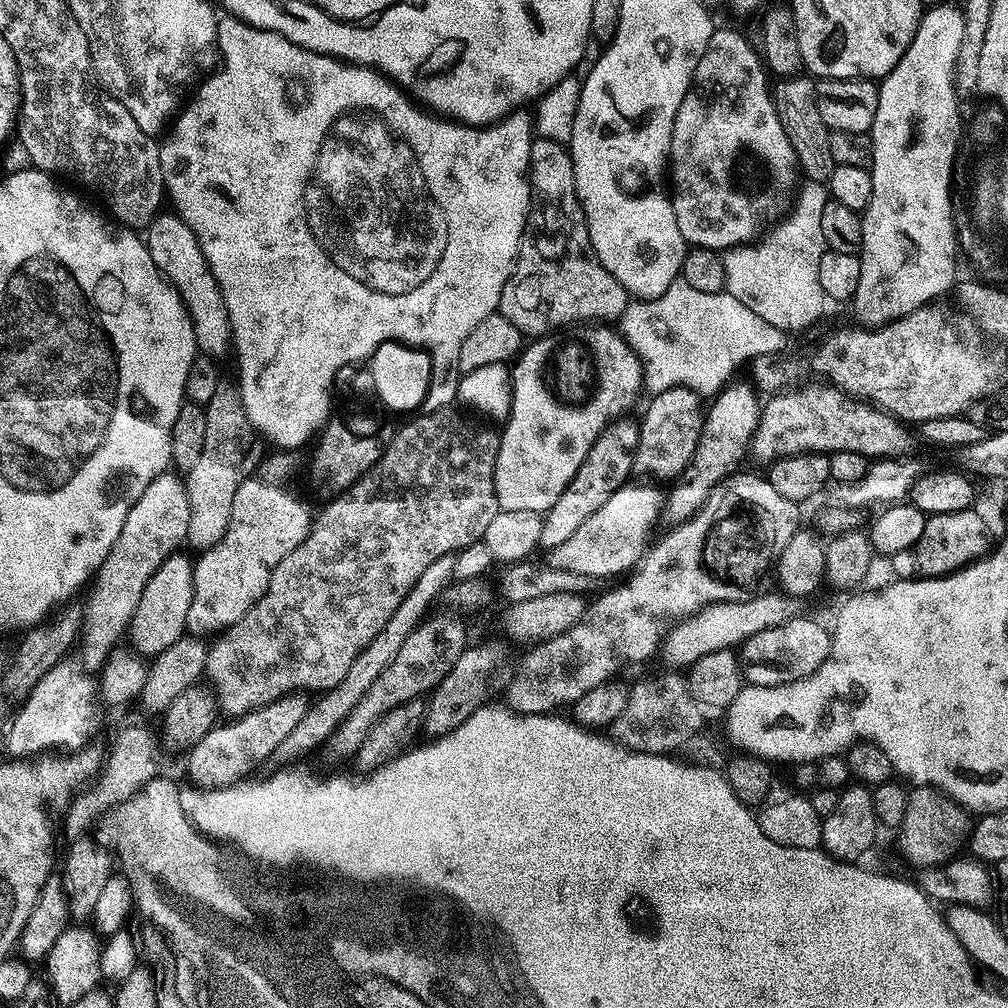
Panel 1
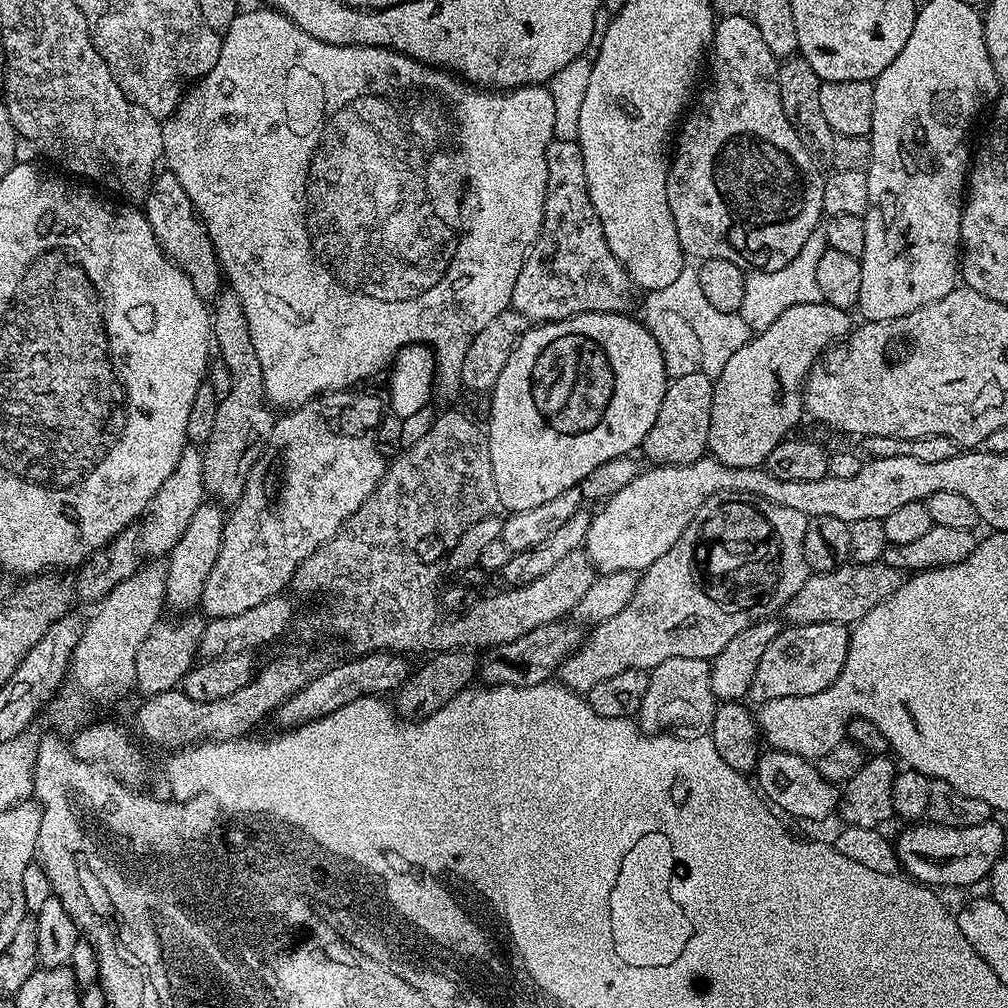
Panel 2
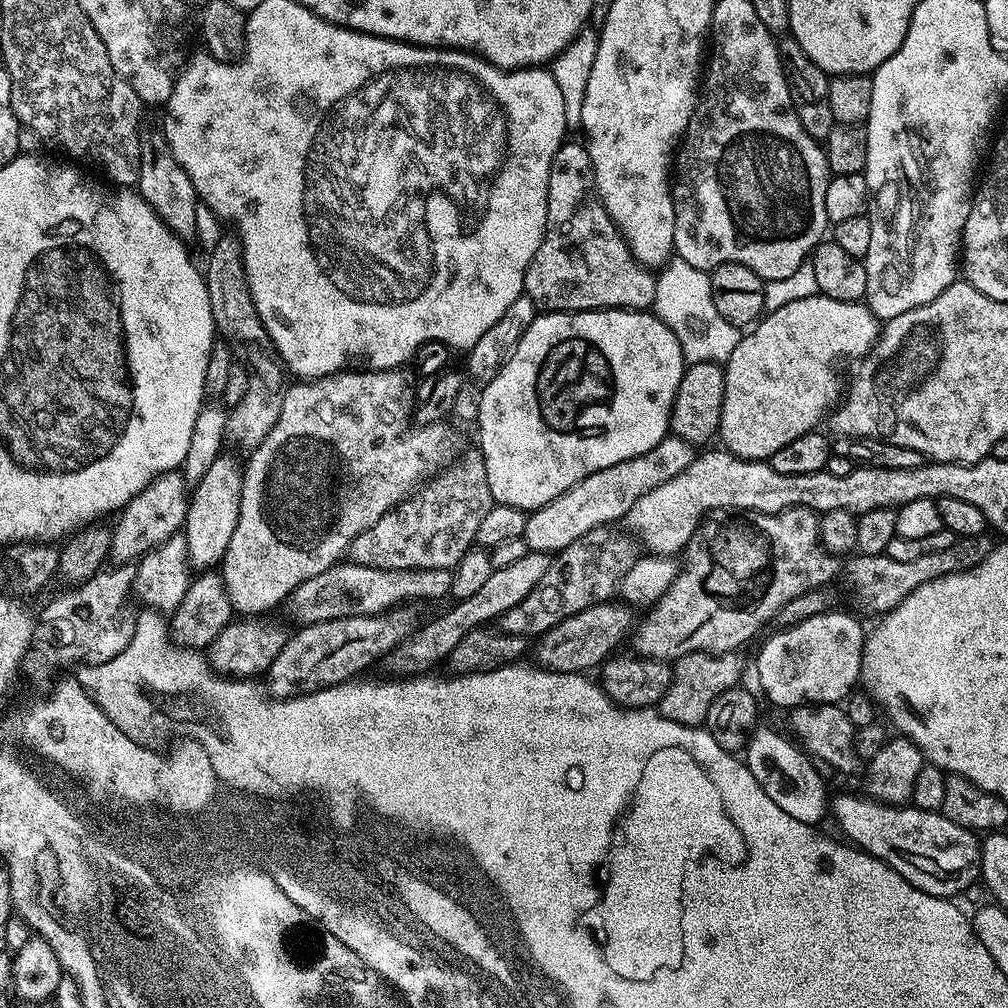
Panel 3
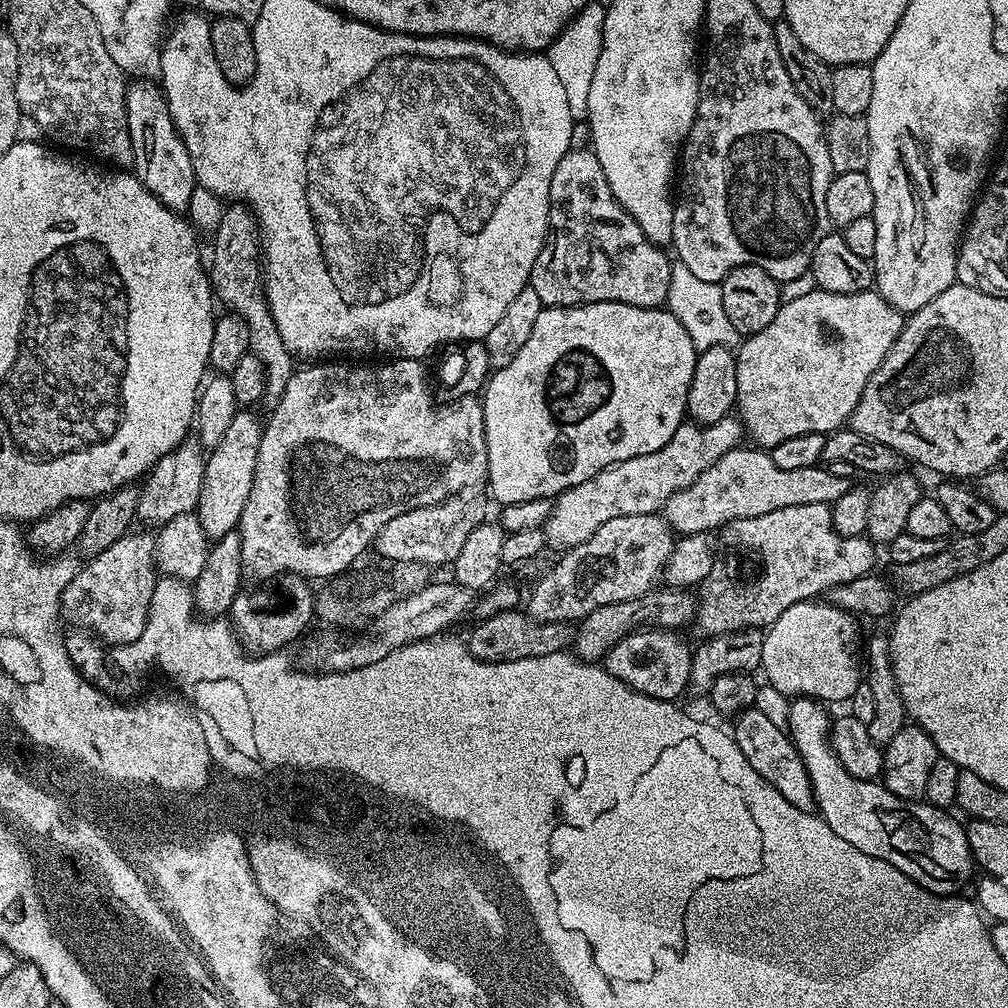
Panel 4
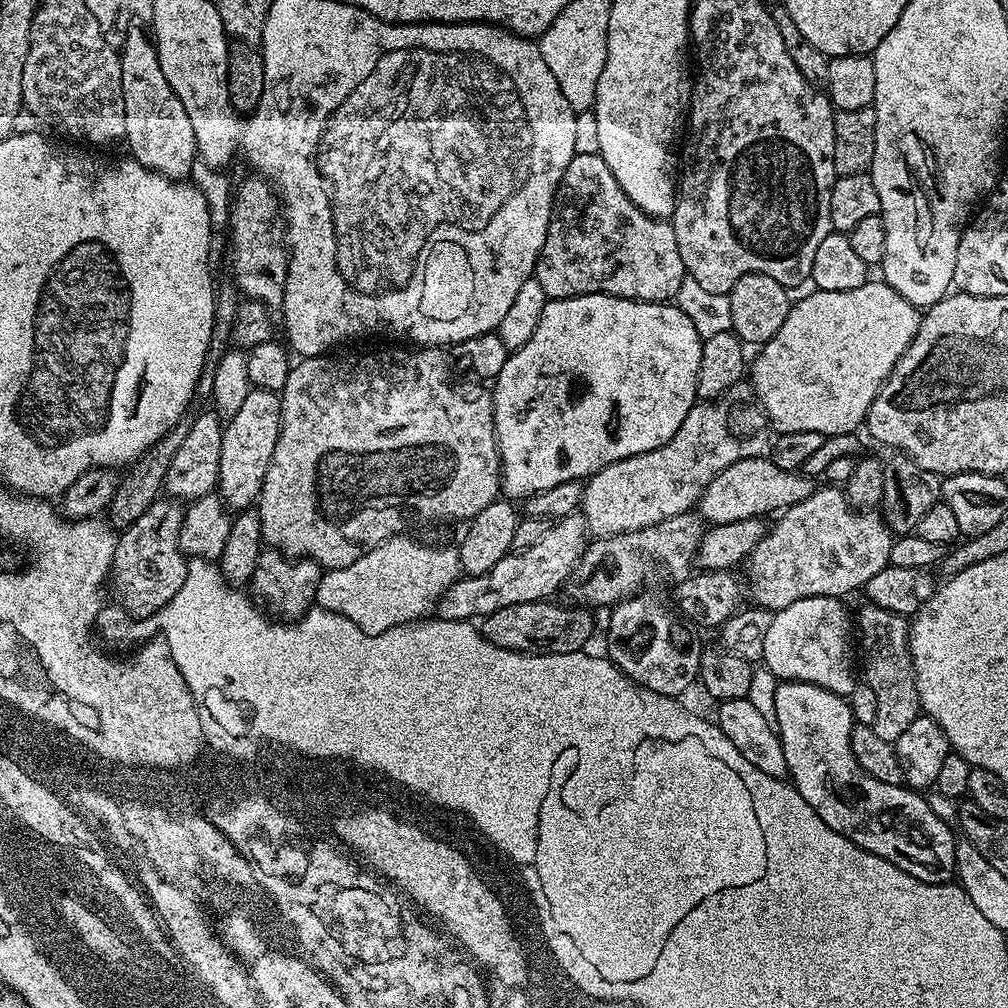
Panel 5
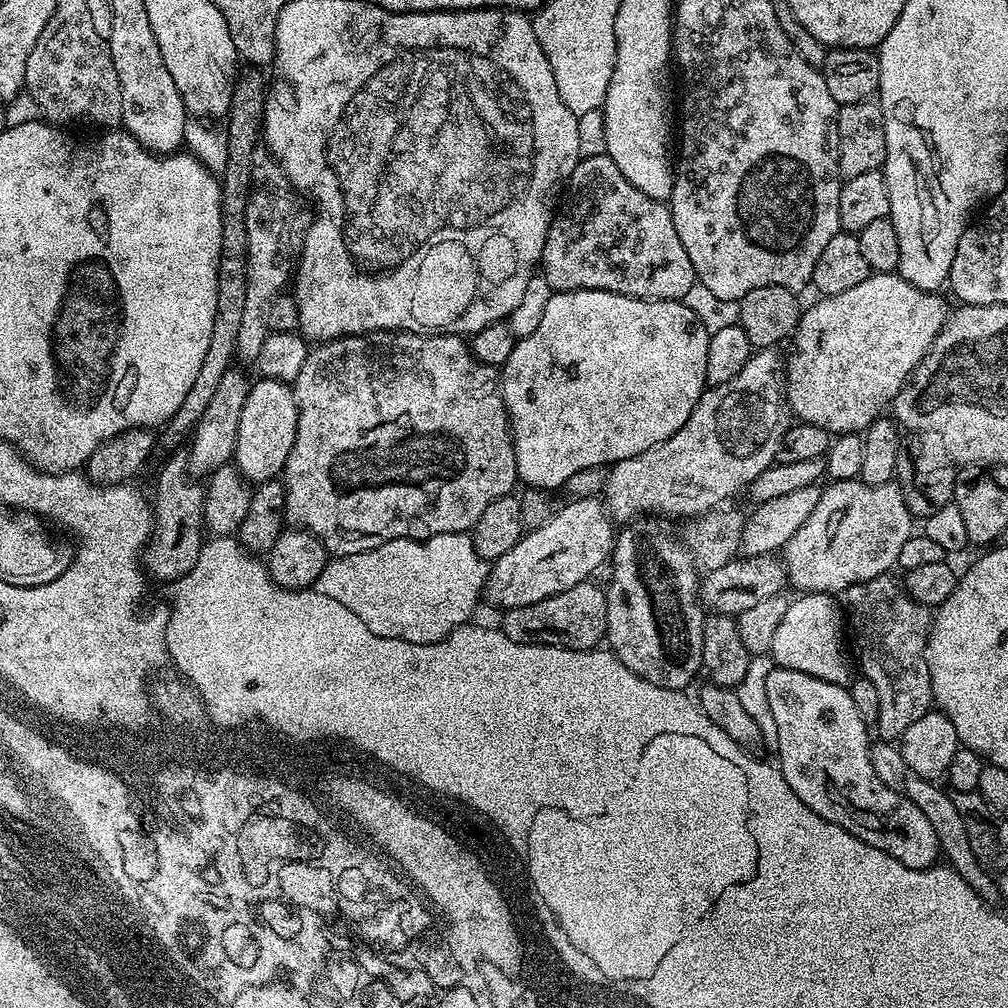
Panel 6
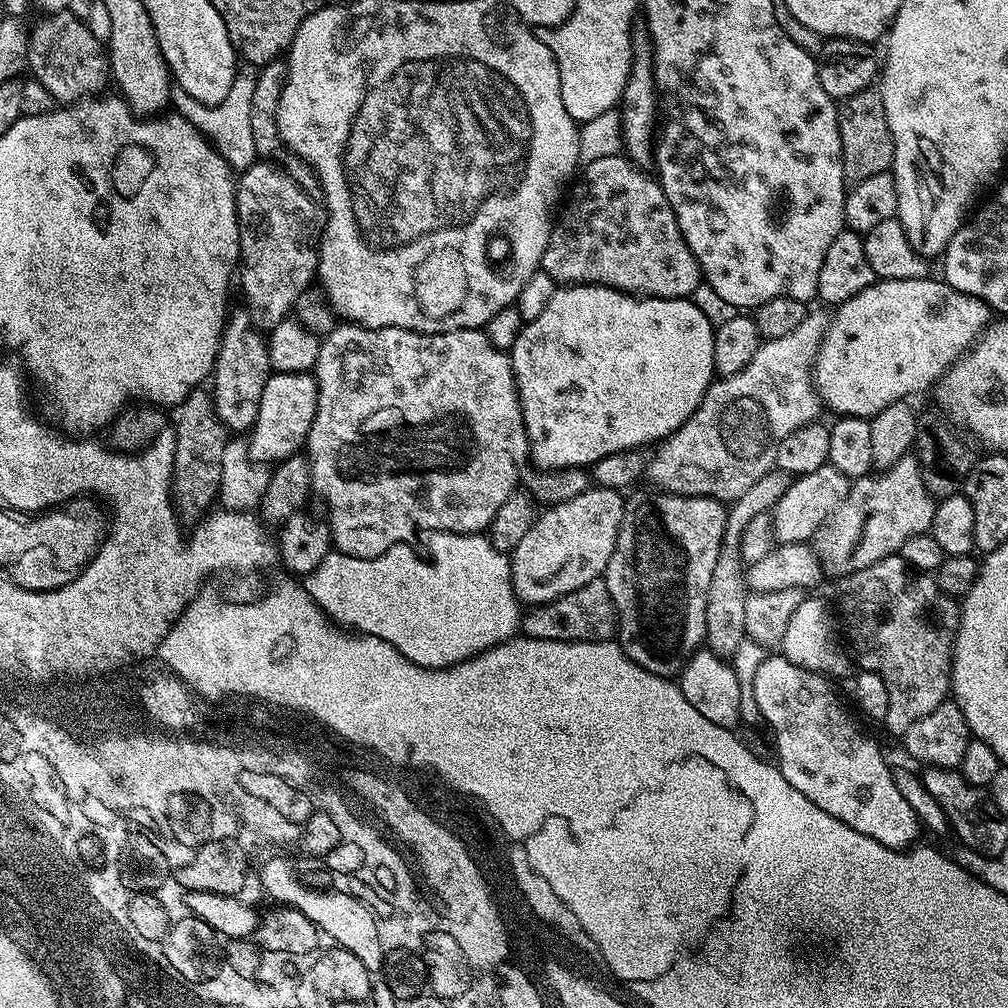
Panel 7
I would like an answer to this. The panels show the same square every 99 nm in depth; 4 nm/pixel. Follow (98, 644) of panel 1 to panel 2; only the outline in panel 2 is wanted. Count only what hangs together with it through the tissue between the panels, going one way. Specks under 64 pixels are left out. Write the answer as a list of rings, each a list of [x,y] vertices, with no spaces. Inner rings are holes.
[[[185,447],[178,458],[178,466],[170,470],[170,478],[162,482],[158,494],[154,494],[148,511],[144,513],[138,524],[138,539],[143,555],[148,558],[164,558],[186,534],[186,526],[190,526],[190,518],[194,518],[194,510],[205,503],[204,491],[204,453],[199,447]]]

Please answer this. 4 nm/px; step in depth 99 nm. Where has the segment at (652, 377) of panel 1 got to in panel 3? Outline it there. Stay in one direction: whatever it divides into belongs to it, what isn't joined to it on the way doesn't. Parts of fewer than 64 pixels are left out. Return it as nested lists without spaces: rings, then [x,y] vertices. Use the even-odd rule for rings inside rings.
[[[679,258],[668,261],[663,271],[656,276],[656,293],[652,308],[654,315],[663,324],[670,326],[670,330],[674,330],[674,334],[678,338],[678,346],[682,346],[682,354],[688,364],[710,362],[711,364],[723,365],[730,358],[730,354],[734,354],[734,346],[738,346],[742,335],[741,329],[735,324],[726,322],[726,318],[722,318],[722,314],[718,314],[718,306],[714,306],[714,298],[712,297],[711,275],[690,266],[690,262]]]

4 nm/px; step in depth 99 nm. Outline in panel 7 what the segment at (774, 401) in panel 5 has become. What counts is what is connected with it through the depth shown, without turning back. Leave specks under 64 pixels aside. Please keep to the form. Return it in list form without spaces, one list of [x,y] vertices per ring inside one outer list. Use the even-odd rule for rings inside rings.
[[[910,278],[909,280],[881,280],[866,286],[854,298],[839,305],[831,313],[824,341],[816,355],[812,379],[825,409],[833,408],[836,414],[871,418],[886,406],[899,400],[907,401],[933,387],[959,356],[963,356],[990,323],[990,309],[978,298],[954,290],[943,279]]]

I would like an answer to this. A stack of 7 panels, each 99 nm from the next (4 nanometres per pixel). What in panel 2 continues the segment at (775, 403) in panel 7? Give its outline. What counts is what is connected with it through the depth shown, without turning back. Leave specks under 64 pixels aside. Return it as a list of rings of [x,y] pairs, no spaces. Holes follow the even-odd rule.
[[[631,455],[619,456],[610,462],[599,464],[589,474],[582,487],[577,486],[566,490],[562,494],[558,494],[558,498],[550,498],[550,502],[542,502],[542,506],[533,506],[531,510],[508,512],[503,517],[504,525],[502,526],[500,539],[504,540],[506,546],[510,546],[513,554],[525,552],[542,542],[546,542],[546,538],[550,538],[550,534],[554,534],[554,530],[558,530],[558,526],[562,526],[576,512],[581,511],[583,504],[580,503],[583,502],[584,496],[588,500],[603,501],[605,498],[615,494],[618,490],[622,490],[622,486],[626,486],[626,482],[634,479],[642,471],[642,468],[641,465],[636,465],[632,459],[633,457]]]

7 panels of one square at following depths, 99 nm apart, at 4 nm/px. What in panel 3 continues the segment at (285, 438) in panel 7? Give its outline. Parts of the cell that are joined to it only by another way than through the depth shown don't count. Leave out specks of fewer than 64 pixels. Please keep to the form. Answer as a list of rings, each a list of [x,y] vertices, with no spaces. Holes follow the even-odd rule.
[[[222,454],[191,489],[182,535],[188,551],[188,564],[193,569],[212,570],[223,561],[226,546],[230,546],[230,538],[234,535],[234,526],[238,526],[243,481],[241,465],[236,465],[228,454]]]

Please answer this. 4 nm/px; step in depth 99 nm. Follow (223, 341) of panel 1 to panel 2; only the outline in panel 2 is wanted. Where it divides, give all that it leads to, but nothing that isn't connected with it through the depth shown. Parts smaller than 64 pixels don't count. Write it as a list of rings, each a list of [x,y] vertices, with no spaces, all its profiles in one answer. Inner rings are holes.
[[[157,171],[152,180],[152,189],[142,201],[142,211],[150,222],[150,230],[154,230],[154,238],[165,258],[184,271],[186,278],[190,280],[190,286],[194,286],[194,290],[204,301],[211,301],[222,288],[220,263],[200,213],[190,202],[186,190],[182,190],[182,182],[178,182],[178,178],[174,178],[170,171]]]

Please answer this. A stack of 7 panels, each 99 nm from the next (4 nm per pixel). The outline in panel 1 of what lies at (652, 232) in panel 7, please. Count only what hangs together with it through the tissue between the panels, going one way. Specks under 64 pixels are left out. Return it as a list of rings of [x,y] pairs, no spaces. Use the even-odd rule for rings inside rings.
[[[539,138],[533,139],[530,150],[532,166],[530,183],[532,185],[532,207],[528,214],[528,225],[520,240],[516,255],[516,265],[502,290],[499,315],[510,318],[514,326],[526,338],[539,338],[557,330],[563,330],[577,322],[616,322],[627,310],[630,297],[628,291],[598,262],[594,246],[590,242],[590,230],[586,226],[586,214],[578,202],[574,186],[574,162],[571,151],[558,142]]]

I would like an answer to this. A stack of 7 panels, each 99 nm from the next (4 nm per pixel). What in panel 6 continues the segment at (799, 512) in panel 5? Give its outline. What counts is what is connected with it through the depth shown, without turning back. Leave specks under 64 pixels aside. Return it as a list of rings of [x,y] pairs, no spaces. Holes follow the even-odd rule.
[[[860,479],[846,481],[833,480],[820,493],[818,504],[814,506],[806,522],[794,530],[794,536],[784,544],[782,560],[786,565],[786,580],[796,587],[800,594],[810,592],[826,592],[829,594],[843,593],[857,582],[866,582],[875,576],[891,573],[897,567],[896,559],[906,543],[906,538],[914,534],[914,518],[900,493],[899,483],[883,484],[873,488]]]

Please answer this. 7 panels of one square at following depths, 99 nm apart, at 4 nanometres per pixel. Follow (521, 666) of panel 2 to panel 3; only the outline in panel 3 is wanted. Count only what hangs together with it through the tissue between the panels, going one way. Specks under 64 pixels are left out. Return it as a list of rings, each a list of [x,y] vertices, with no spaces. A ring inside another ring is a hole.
[[[623,602],[592,604],[586,610],[558,622],[558,626],[546,630],[539,636],[535,641],[535,663],[549,672],[591,673],[591,668],[599,669],[604,661],[617,651],[615,648],[623,640],[625,643],[626,637],[634,628],[632,615],[633,609]]]

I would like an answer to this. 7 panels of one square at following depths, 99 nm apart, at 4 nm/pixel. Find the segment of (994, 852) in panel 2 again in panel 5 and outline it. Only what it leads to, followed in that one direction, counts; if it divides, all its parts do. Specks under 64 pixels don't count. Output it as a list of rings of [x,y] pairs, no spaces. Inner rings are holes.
[[[780,682],[776,685],[774,710],[774,727],[786,754],[791,783],[798,790],[798,794],[806,798],[806,802],[816,811],[818,818],[822,818],[822,822],[830,826],[830,830],[838,830],[862,850],[894,862],[898,870],[906,870],[906,874],[922,882],[946,884],[953,879],[958,840],[957,837],[952,837],[952,832],[948,829],[951,828],[949,821],[938,818],[938,814],[930,810],[923,795],[900,784],[878,782],[878,778],[866,774],[862,766],[858,766],[852,753],[852,705],[845,697],[813,684]]]

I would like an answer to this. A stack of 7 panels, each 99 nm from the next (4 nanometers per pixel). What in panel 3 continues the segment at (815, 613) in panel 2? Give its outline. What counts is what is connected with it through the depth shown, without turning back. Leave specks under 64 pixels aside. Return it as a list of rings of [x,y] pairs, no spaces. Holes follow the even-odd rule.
[[[991,535],[962,536],[954,546],[946,546],[946,550],[934,550],[930,554],[922,554],[922,558],[914,558],[914,562],[894,562],[889,556],[853,555],[842,568],[842,580],[852,595],[852,600],[864,612],[883,614],[894,610],[906,597],[914,594],[918,586],[926,582],[934,582],[934,578],[942,578],[946,574],[958,574],[962,570],[970,570],[978,566],[991,554],[994,540]]]

